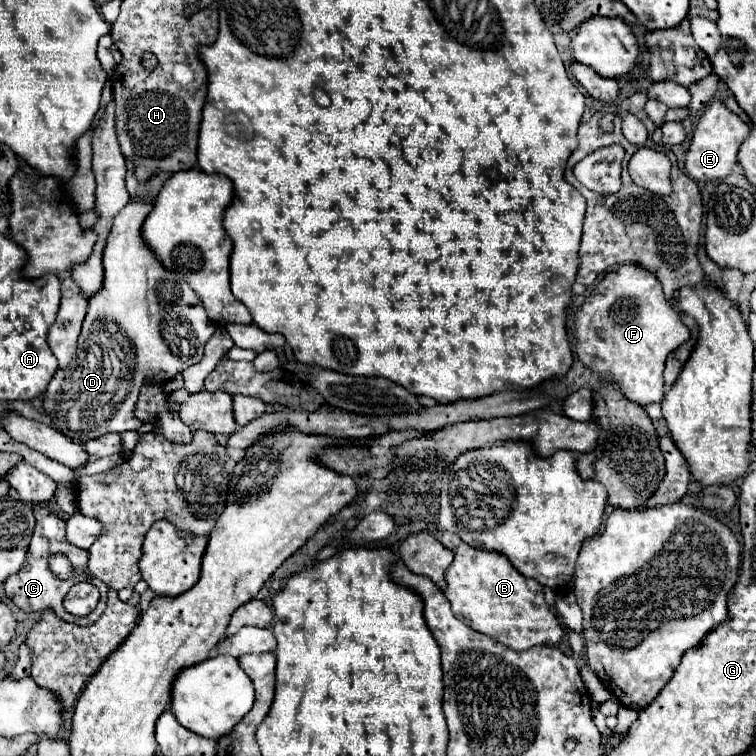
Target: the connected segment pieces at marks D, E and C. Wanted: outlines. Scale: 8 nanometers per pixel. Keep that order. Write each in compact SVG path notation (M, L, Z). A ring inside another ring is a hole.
M140 196L130 200L120 214L114 218L106 248L104 248L104 282L102 290L90 298L88 314L82 324L82 334L78 338L78 350L68 364L68 368L58 368L54 378L50 380L44 392L44 412L52 418L52 426L60 432L66 430L66 436L78 434L78 440L102 436L106 432L126 432L138 430L142 424L134 416L136 400L140 388L148 380L172 380L176 374L184 372L188 366L194 366L204 356L204 346L214 334L216 326L208 320L200 298L182 276L174 276L168 272L156 254L146 246L142 238L142 224L152 210L152 200L148 196ZM168 324L168 342L164 340L164 326ZM76 418L88 418L90 424L94 420L104 418L102 426L92 426L90 432L76 432Z
M712 102L694 126L694 136L686 152L686 174L692 176L696 182L726 178L732 172L732 166L736 164L740 144L746 140L748 134L750 128L746 122L742 122L736 114L732 114L722 102Z
M36 506L34 508L34 516L36 516L36 528L34 528L34 534L32 534L32 542L30 542L30 548L28 548L28 556L26 556L26 562L24 566L20 568L18 574L10 576L6 582L4 582L4 594L6 598L10 598L20 610L24 612L38 612L38 610L44 610L44 608L54 608L56 616L60 620L66 620L70 622L70 616L68 612L64 610L62 606L62 600L64 596L68 594L68 590L78 584L78 582L92 582L98 590L100 590L100 602L98 602L98 608L100 612L104 612L106 608L106 594L108 594L108 588L100 582L100 580L94 580L90 578L84 570L86 570L86 562L88 562L88 552L86 550L80 550L76 548L74 544L68 544L66 540L66 522L58 518L56 512L48 510L48 508L40 508ZM54 554L64 554L70 562L72 562L72 568L74 568L74 574L68 578L68 580L60 580L48 566L48 558L54 556Z

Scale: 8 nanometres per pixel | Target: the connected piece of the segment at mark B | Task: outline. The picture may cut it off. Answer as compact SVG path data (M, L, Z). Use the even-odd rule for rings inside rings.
M442 532L438 538L454 552L454 562L446 572L444 596L458 620L512 650L528 650L538 644L558 644L564 631L544 600L544 588L536 580L524 578L508 558L498 552L476 550L450 532Z

